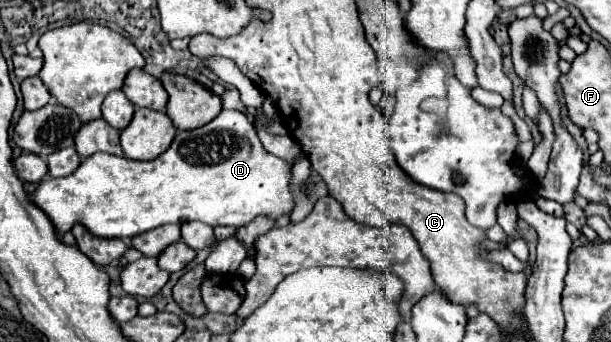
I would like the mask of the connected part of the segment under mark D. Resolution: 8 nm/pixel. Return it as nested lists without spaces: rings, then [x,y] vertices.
[[[221,110],[221,114],[203,128],[177,132],[169,150],[165,150],[155,160],[137,162],[125,156],[97,152],[85,158],[71,176],[45,178],[31,194],[31,202],[49,216],[57,236],[69,232],[77,222],[99,238],[133,238],[163,224],[183,224],[189,220],[199,220],[209,226],[237,228],[249,224],[259,214],[279,218],[293,210],[289,178],[289,164],[263,148],[247,118],[237,110]]]

